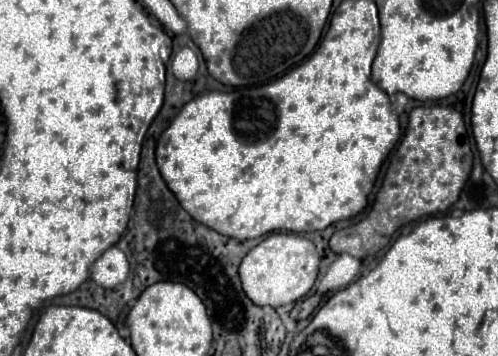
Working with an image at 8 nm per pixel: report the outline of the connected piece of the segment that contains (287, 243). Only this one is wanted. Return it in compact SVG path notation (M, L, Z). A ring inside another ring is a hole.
M289 232L269 234L253 250L249 250L239 266L243 290L257 306L279 308L283 304L297 302L313 288L319 274L319 260L321 258L311 240Z

